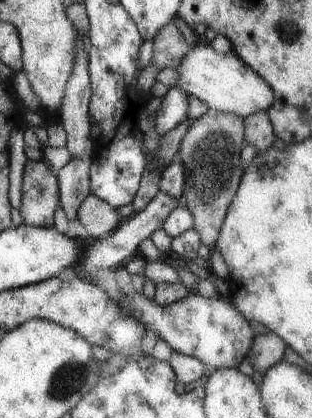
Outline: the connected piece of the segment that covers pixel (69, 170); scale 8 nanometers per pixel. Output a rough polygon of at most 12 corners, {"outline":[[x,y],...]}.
{"outline":[[76,30],[58,116],[70,159],[56,171],[67,220],[90,194],[88,53]]}

